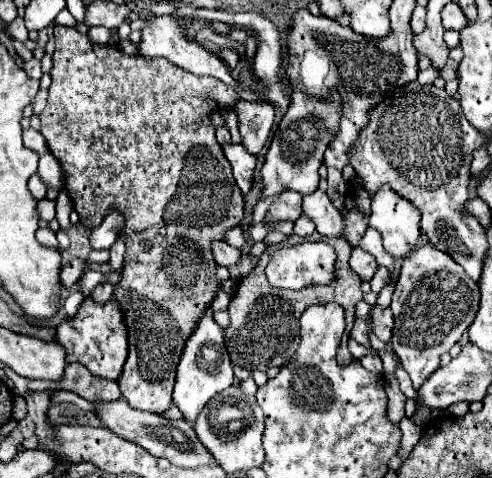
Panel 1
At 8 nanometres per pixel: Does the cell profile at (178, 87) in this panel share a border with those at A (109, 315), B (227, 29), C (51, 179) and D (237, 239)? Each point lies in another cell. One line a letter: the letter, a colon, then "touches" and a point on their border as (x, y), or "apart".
A: touches (127, 335)
B: touches (190, 72)
C: touches (60, 167)
D: touches (228, 230)

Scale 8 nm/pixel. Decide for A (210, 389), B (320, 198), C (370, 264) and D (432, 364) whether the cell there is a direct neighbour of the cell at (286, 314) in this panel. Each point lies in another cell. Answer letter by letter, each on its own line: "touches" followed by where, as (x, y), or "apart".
A: touches (227, 349)
B: touches (333, 236)
C: touches (352, 268)
D: apart

